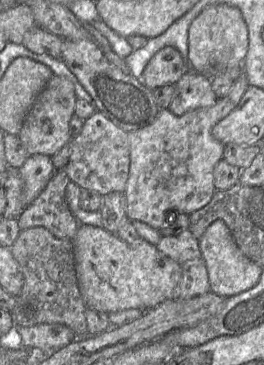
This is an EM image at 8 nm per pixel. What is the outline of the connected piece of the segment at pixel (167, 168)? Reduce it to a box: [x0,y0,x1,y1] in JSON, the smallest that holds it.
[125,71,248,231]

